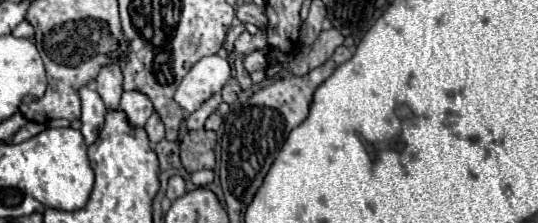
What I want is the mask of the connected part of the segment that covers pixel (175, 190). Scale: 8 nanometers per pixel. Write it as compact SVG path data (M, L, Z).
M174 175L168 179L168 191L166 191L166 197L168 199L178 199L186 193L186 185L184 185L184 179L180 175Z

